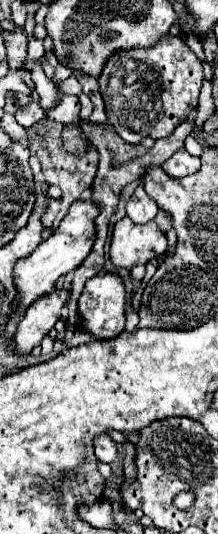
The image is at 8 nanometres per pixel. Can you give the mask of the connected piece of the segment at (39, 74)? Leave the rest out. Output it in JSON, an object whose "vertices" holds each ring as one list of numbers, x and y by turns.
{"vertices":[[25,59,23,65,21,65,21,69,25,69,25,71,31,73,31,79,33,79,33,83,35,83,35,91,37,91,39,97,41,97,41,101,39,101,41,107,43,107,43,109,53,109,53,107,55,107,55,99,59,97,59,93,55,91,51,79,47,79,47,75,43,73,39,61]]}

